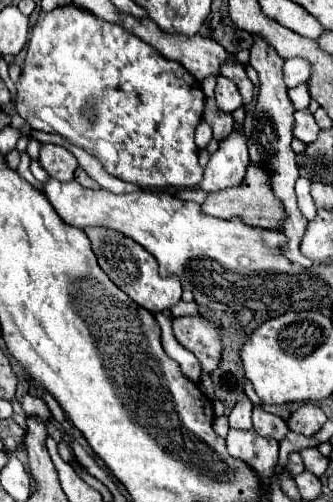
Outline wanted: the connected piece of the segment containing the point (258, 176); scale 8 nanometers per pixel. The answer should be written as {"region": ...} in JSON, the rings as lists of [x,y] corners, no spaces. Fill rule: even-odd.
{"region":[[[258,164],[248,166],[248,174],[246,174],[246,178],[242,180],[240,186],[224,188],[224,190],[208,194],[206,202],[202,204],[202,210],[208,216],[216,216],[216,218],[224,218],[224,220],[228,220],[232,216],[240,216],[244,220],[244,224],[248,224],[248,226],[270,228],[270,230],[276,230],[286,220],[284,204],[276,198],[274,190],[272,190],[270,172],[264,166],[258,166]]]}

